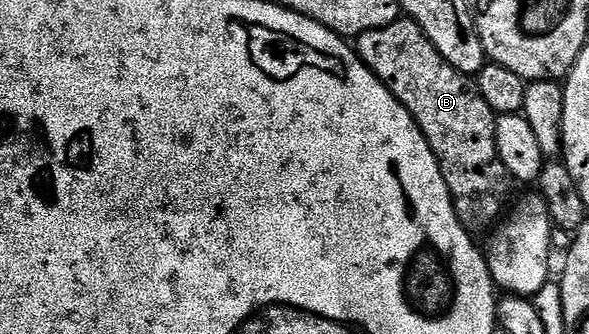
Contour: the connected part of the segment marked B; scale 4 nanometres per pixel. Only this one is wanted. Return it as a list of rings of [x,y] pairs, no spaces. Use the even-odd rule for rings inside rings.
[[[400,17],[392,25],[384,25],[357,36],[356,50],[371,73],[402,102],[404,109],[408,109],[408,113],[412,113],[417,121],[440,165],[440,173],[450,190],[460,225],[471,233],[489,232],[503,218],[502,210],[506,207],[512,180],[498,156],[496,116],[492,109],[488,109],[488,101],[480,97],[477,86],[467,76],[461,75],[455,67],[448,65],[448,61],[444,61],[444,57],[440,57],[432,41],[424,37],[420,25],[411,19]]]

